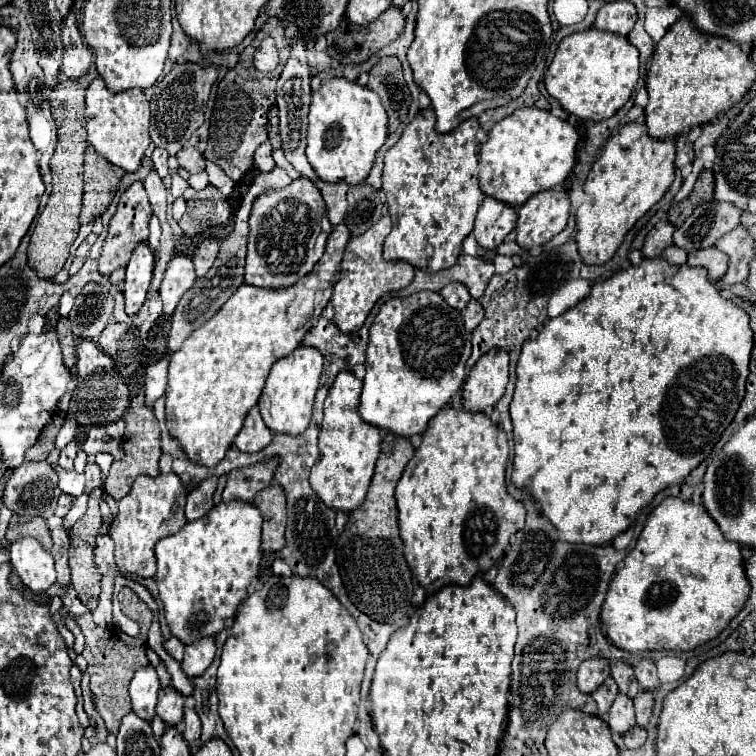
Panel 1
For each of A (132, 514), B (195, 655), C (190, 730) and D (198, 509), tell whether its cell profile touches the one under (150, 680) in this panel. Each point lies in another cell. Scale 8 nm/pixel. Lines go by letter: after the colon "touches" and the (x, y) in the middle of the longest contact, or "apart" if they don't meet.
A: apart
B: apart
C: apart
D: apart

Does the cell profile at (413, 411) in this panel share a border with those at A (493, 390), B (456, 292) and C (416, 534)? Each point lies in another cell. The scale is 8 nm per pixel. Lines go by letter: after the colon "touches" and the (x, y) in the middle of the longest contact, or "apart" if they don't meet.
A: touches (464, 380)
B: touches (448, 302)
C: touches (434, 416)

